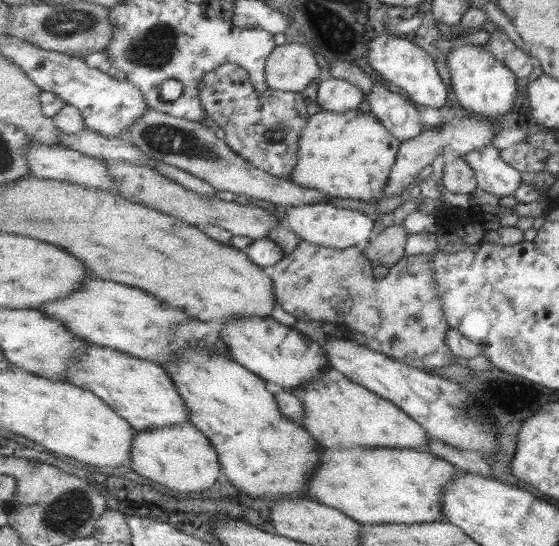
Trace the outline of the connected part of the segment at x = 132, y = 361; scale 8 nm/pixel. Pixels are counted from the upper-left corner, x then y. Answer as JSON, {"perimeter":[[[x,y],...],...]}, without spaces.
{"perimeter":[[[89,343],[69,369],[69,383],[102,397],[112,409],[131,422],[138,432],[148,428],[187,424],[191,409],[179,394],[175,381],[159,363],[134,357],[117,349]]]}

